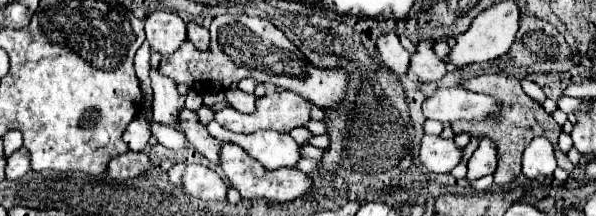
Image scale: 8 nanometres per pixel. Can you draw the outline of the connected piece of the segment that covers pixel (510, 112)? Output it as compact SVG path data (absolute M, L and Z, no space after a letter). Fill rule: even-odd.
M480 74L480 76L476 76L476 78L470 78L470 80L462 82L460 86L466 88L466 90L472 90L472 92L480 92L480 94L492 96L492 98L500 100L500 104L502 104L502 110L500 110L498 114L490 116L490 120L482 120L482 122L458 120L458 122L450 124L456 134L460 134L460 132L470 132L472 136L490 138L490 140L496 142L496 146L498 146L498 160L500 160L500 162L498 162L498 170L496 170L496 174L494 174L494 182L496 182L498 186L508 186L508 184L512 184L512 182L518 178L518 174L522 172L522 170L520 170L522 152L524 152L526 144L530 144L530 140L536 138L536 136L544 136L544 138L548 138L548 140L552 142L552 146L554 146L554 150L556 150L556 160L558 160L558 166L560 166L560 168L564 168L564 170L568 170L568 172L574 170L574 166L572 166L572 162L568 160L568 156L566 156L564 152L560 152L560 148L558 148L558 136L560 136L560 132L562 132L562 126L558 126L558 124L554 122L554 118L542 108L542 104L538 104L536 100L532 100L530 96L524 94L524 90L522 90L522 86L520 86L520 82L518 82L516 78L512 78L512 76L502 76L502 74Z

